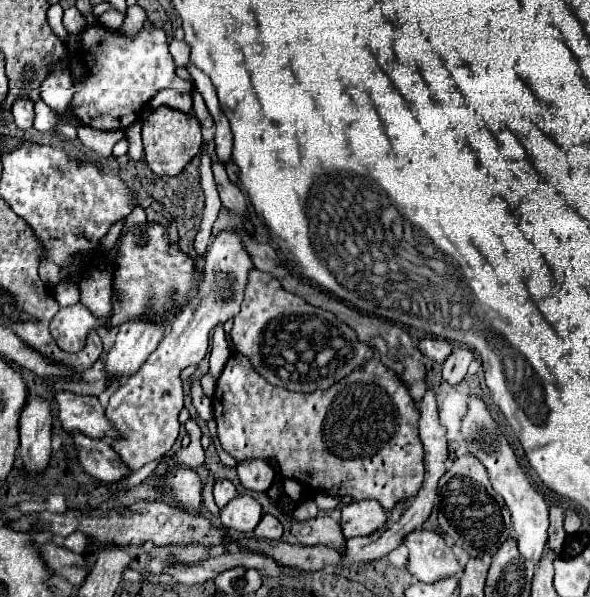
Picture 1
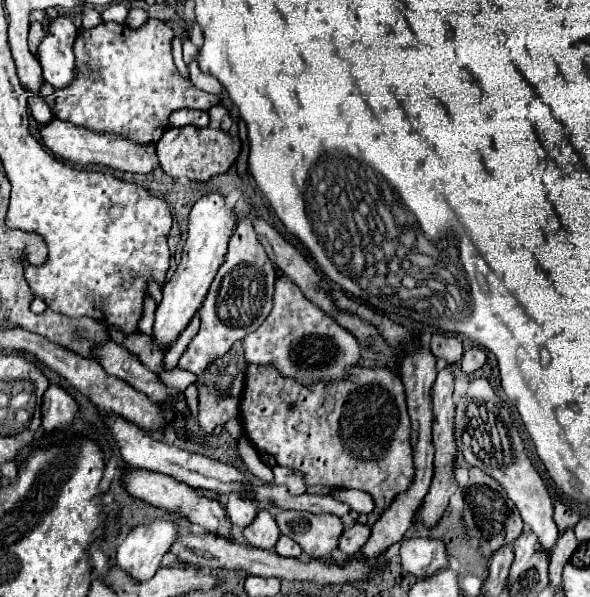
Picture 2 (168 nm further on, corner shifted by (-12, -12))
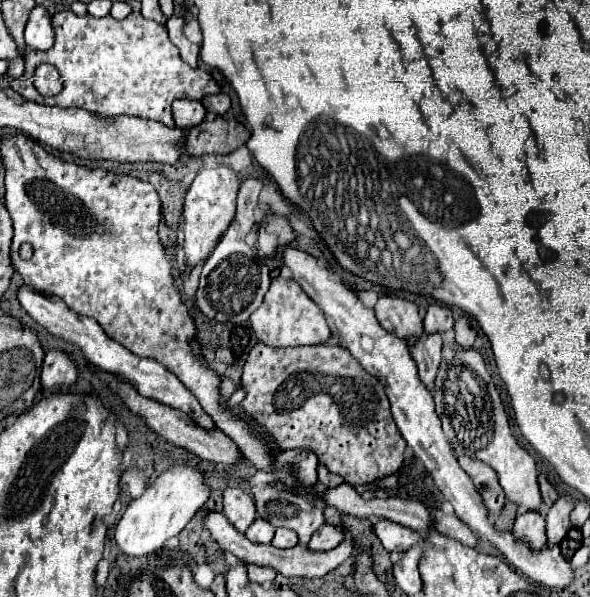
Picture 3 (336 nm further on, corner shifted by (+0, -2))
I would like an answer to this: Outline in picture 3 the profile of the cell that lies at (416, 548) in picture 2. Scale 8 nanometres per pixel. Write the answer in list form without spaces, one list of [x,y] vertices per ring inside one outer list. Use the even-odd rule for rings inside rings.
[[[384,518],[374,522],[374,532],[388,552],[404,552],[410,550],[414,544],[422,542],[422,536],[412,528],[406,528],[402,524]]]

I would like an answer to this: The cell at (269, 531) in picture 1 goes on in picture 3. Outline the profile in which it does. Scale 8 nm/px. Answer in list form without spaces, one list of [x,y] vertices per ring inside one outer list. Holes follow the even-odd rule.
[[[276,528],[276,536],[272,540],[272,544],[276,548],[292,548],[298,544],[298,536],[294,530],[288,530],[288,528]]]

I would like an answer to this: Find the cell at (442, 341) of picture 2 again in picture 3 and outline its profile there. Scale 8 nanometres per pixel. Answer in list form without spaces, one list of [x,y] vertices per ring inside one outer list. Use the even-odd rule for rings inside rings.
[[[432,304],[424,318],[424,332],[448,332],[454,326],[452,310],[442,304]]]

